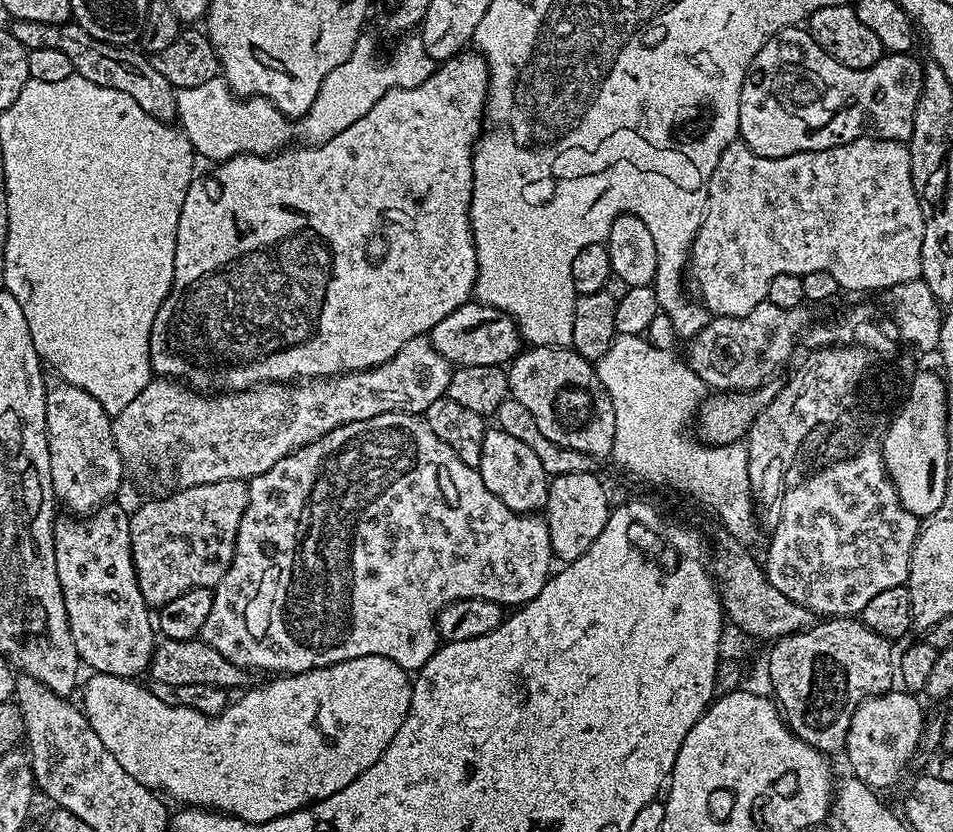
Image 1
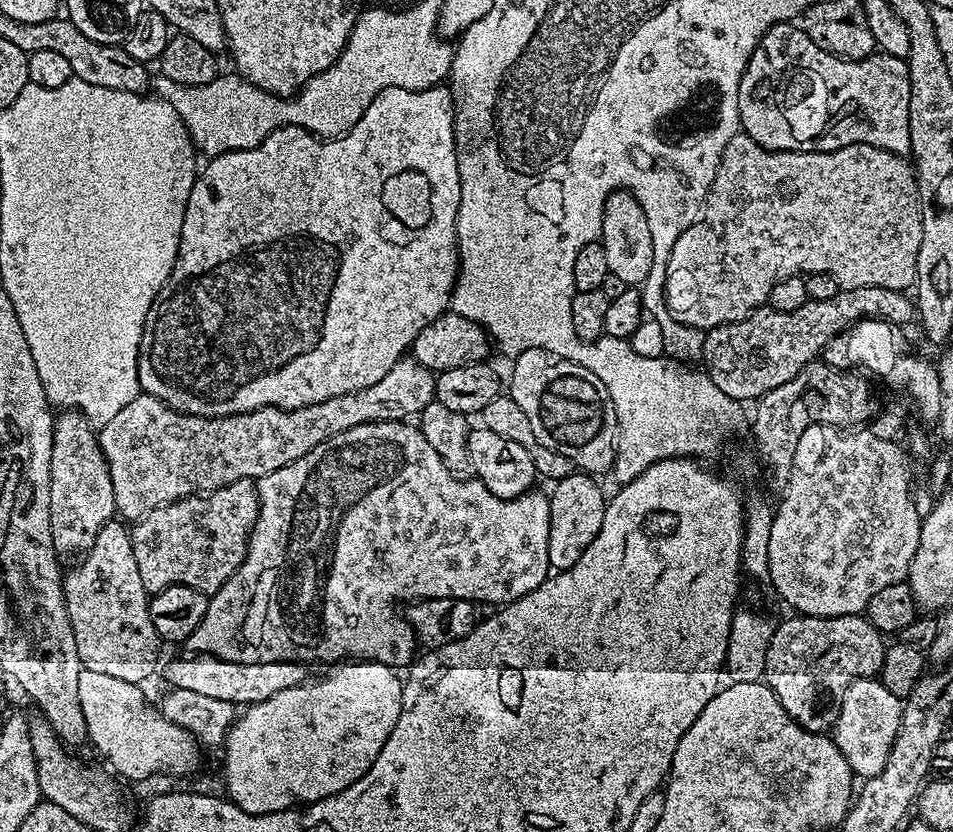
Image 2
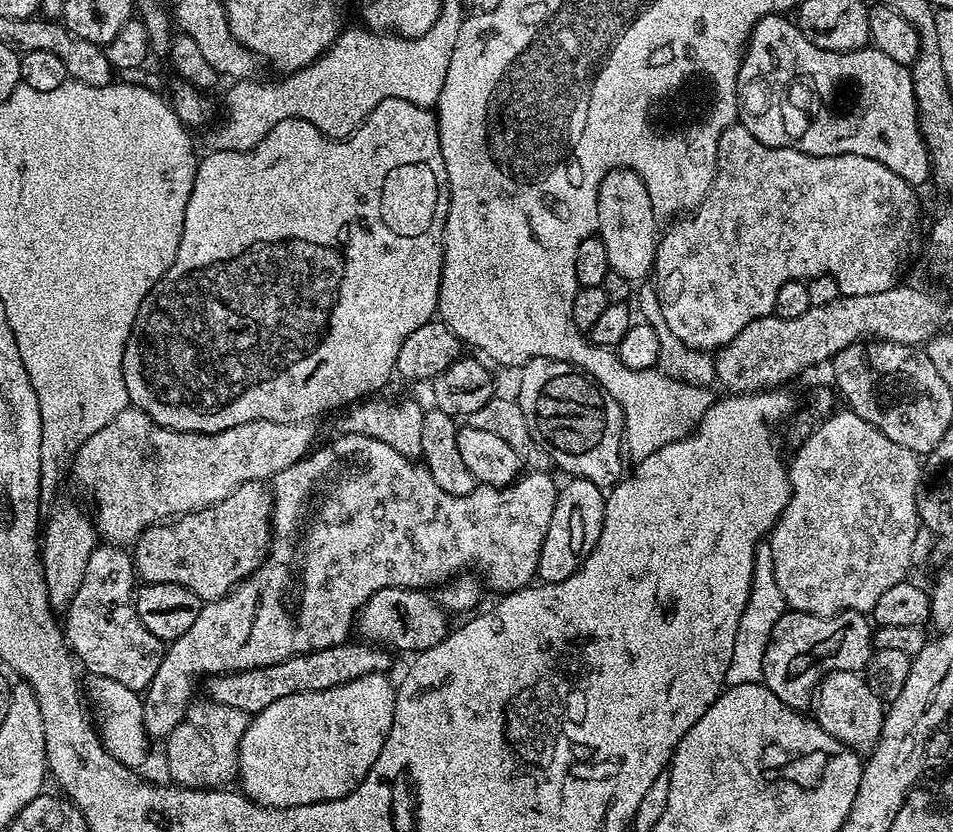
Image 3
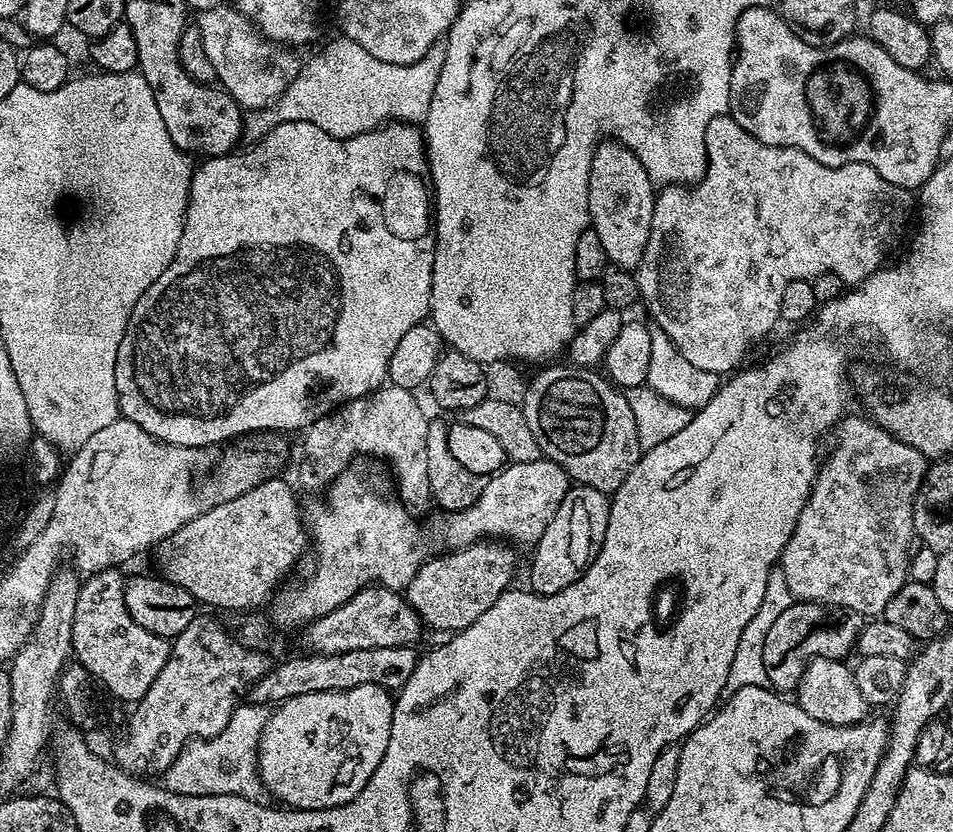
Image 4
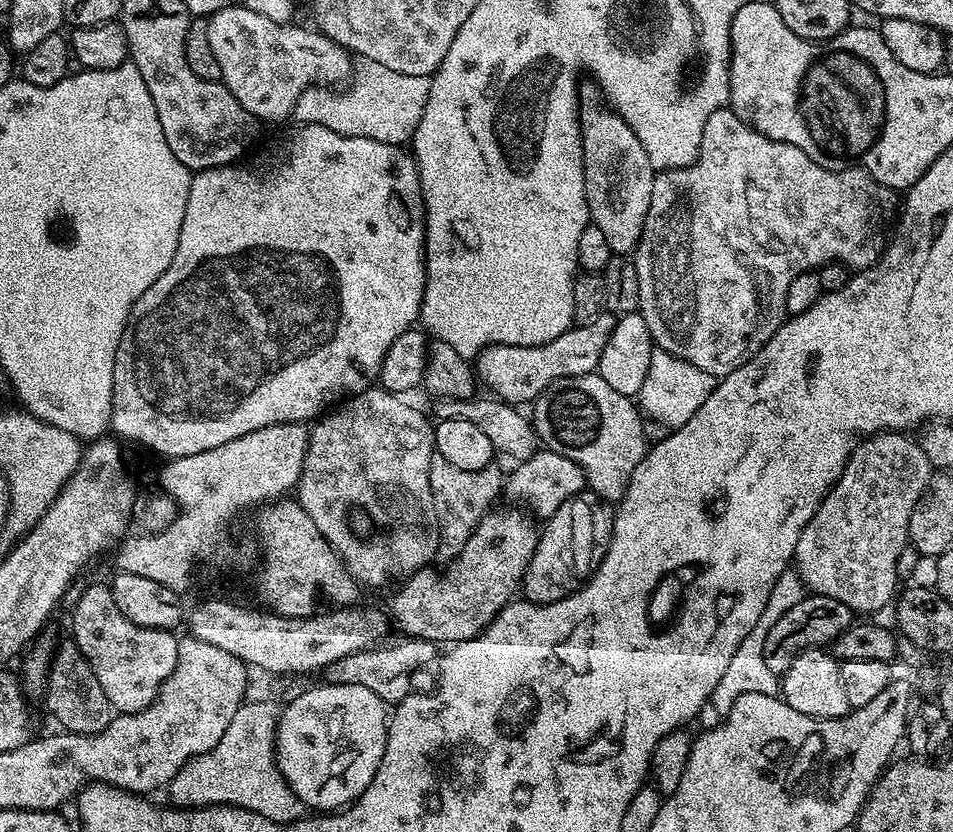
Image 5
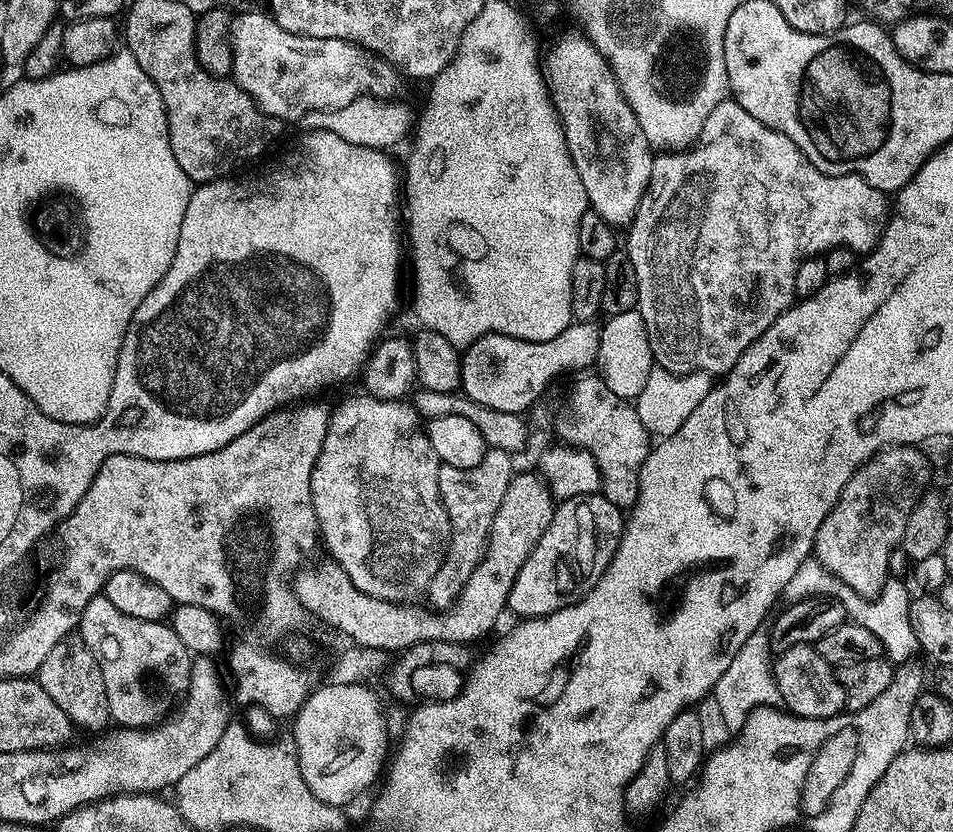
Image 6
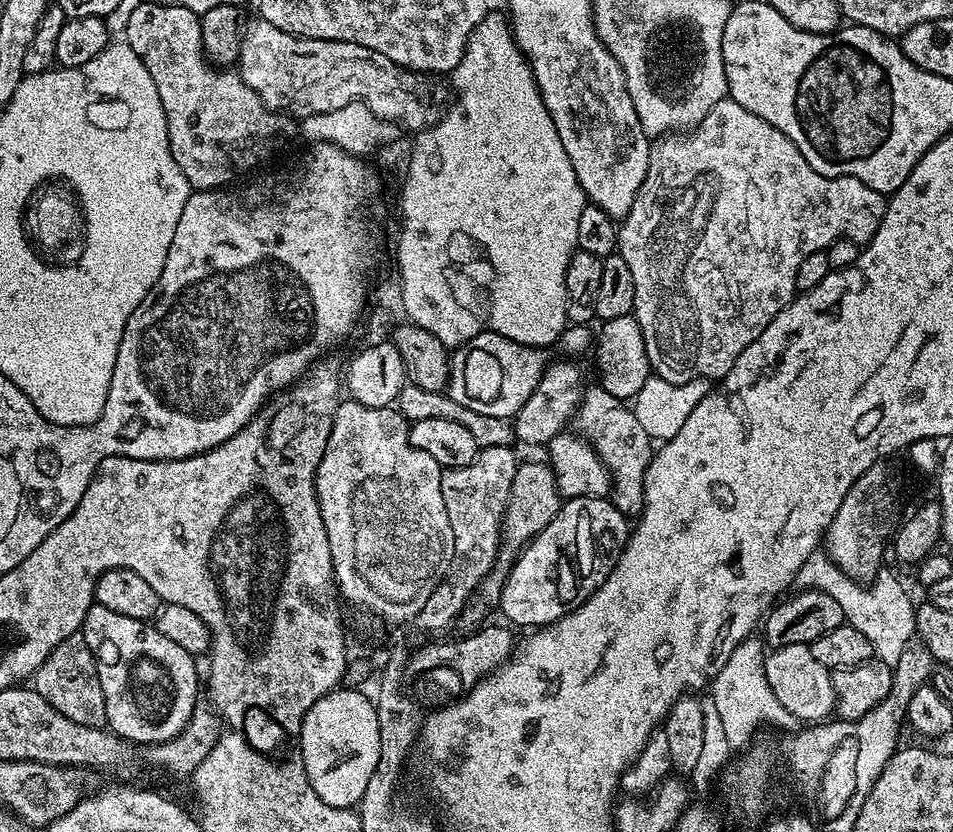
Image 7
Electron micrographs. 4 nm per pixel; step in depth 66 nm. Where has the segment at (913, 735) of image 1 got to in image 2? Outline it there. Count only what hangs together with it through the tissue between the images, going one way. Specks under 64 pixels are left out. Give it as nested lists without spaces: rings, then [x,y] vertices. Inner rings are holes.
[[[857,678],[849,684],[840,697],[830,735],[857,777],[877,776],[886,766],[903,717],[904,700],[892,694],[879,679]]]

